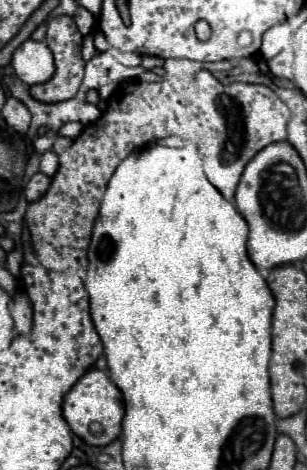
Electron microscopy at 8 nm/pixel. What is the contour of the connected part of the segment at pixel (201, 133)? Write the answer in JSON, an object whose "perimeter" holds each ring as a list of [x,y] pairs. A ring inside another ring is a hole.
{"perimeter":[[[165,70],[164,75],[157,78],[152,71],[146,71],[144,80],[142,78],[140,80],[139,76],[136,83],[128,86],[128,90],[118,90],[108,100],[106,112],[96,122],[84,126],[82,134],[74,140],[74,144],[60,154],[60,168],[54,174],[48,192],[40,200],[32,202],[26,210],[26,226],[30,230],[34,252],[44,268],[52,272],[68,272],[68,270],[82,272],[88,268],[86,252],[106,184],[112,172],[118,168],[118,164],[134,150],[142,148],[144,144],[166,136],[192,140],[196,144],[210,144],[210,182],[220,190],[220,194],[226,200],[232,200],[248,160],[252,160],[252,156],[256,156],[256,152],[260,152],[268,144],[286,140],[286,122],[290,112],[288,106],[282,100],[278,100],[268,86],[242,84],[242,82],[224,86],[208,70],[200,70],[198,74],[192,76],[192,84],[186,86],[182,80],[184,76],[188,76],[184,70],[180,72],[172,70],[172,74],[166,74]]]}

